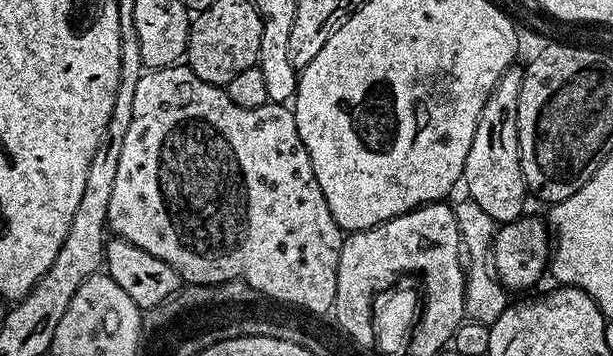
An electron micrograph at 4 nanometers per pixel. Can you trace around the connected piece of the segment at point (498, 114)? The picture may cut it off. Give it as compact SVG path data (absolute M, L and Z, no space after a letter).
M516 67L507 69L500 76L500 82L486 99L486 107L482 107L474 143L470 143L470 155L466 155L464 164L462 181L465 186L468 184L467 196L497 223L517 221L525 212L526 186L518 143L518 95L523 78L523 72Z

